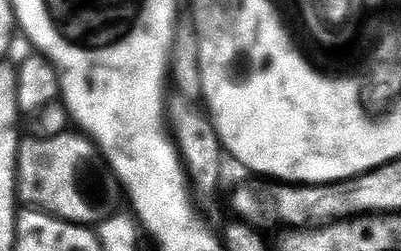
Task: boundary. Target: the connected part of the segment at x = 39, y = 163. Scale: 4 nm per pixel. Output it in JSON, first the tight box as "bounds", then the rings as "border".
{"bounds":[17,133,119,224],"border":[[[84,133],[54,138],[26,137],[17,155],[17,193],[26,207],[45,211],[65,222],[100,224],[117,209],[119,183],[100,150]]]}

